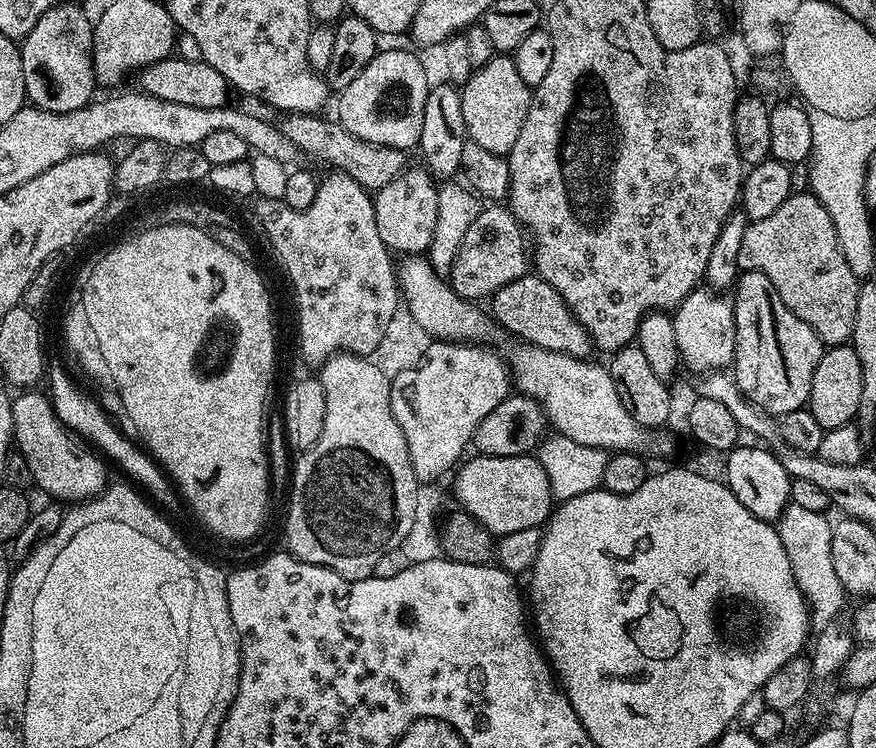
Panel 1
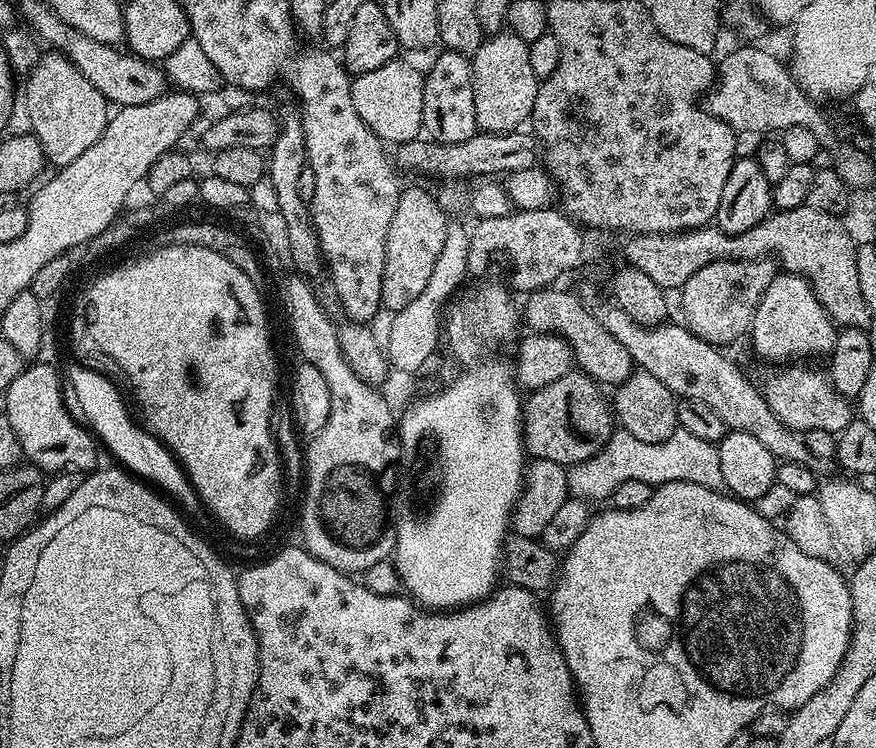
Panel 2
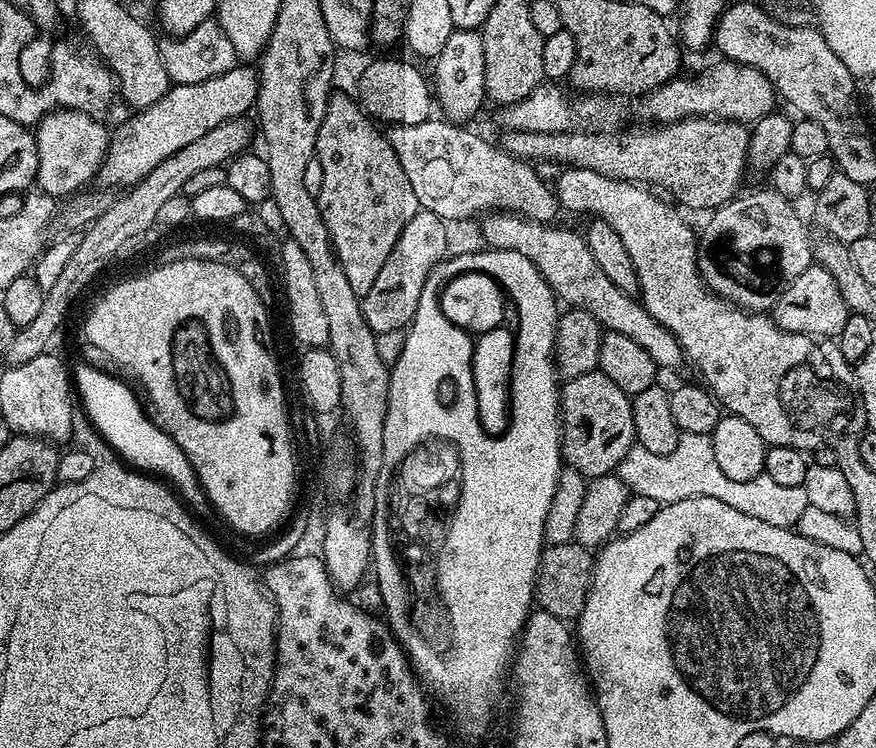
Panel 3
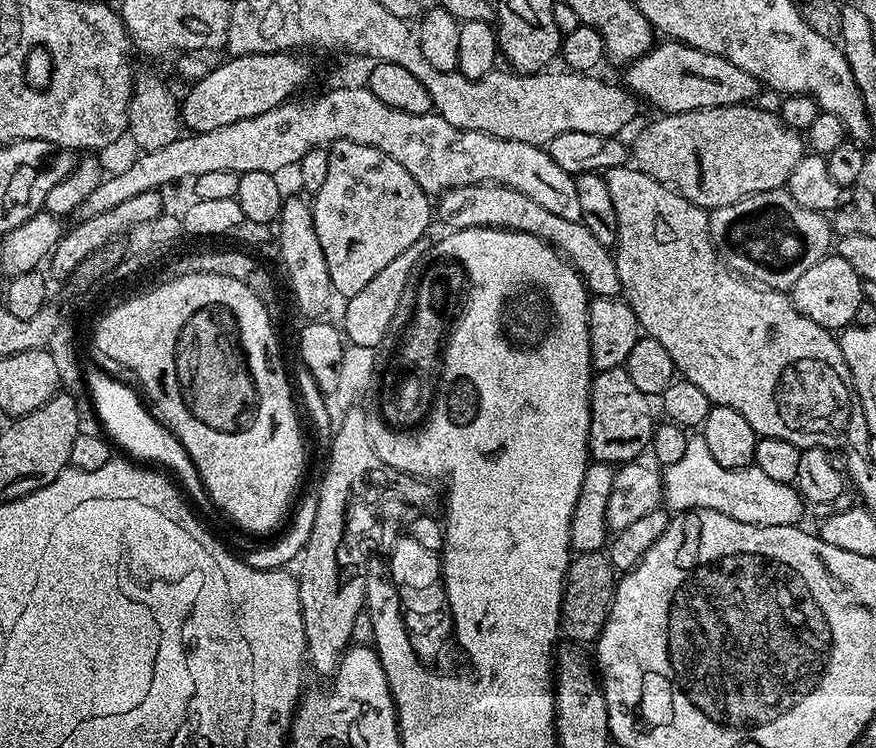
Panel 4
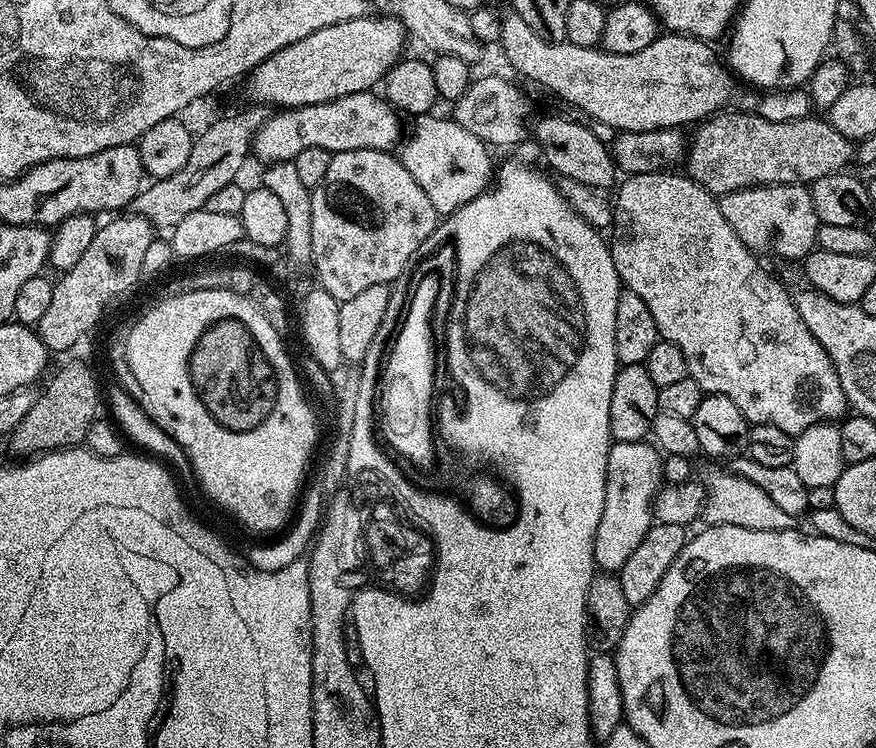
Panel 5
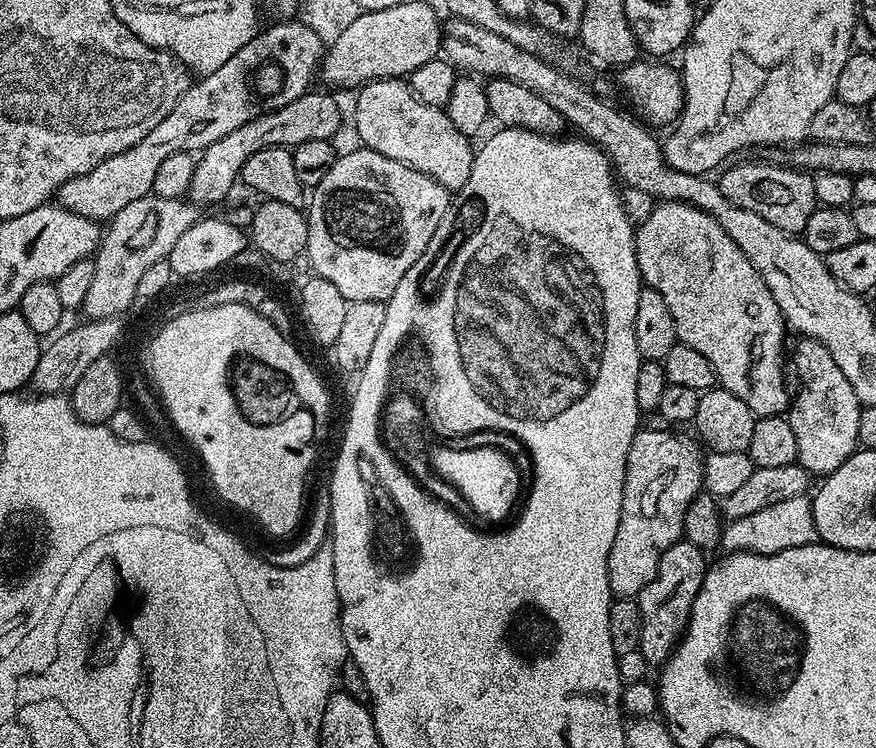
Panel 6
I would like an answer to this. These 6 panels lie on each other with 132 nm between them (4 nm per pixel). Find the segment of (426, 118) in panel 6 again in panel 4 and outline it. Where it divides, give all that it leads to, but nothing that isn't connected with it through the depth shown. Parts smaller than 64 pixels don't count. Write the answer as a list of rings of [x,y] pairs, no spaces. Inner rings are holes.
[[[471,184],[465,188],[452,188],[439,197],[434,212],[448,230],[502,228],[509,232],[529,232],[551,244],[580,273],[580,279],[593,297],[616,298],[621,295],[616,258],[610,249],[602,246],[602,242],[598,242],[598,238],[594,238],[594,234],[590,234],[590,230],[580,221],[567,221],[550,214],[538,206],[534,198],[518,194],[518,190],[503,188],[500,184]]]

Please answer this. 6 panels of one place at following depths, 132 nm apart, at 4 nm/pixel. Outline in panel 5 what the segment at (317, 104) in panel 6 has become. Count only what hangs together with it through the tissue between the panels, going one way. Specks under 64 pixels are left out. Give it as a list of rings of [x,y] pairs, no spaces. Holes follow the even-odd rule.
[[[248,106],[233,116],[224,116],[216,120],[204,133],[197,135],[192,141],[190,158],[178,174],[170,174],[170,178],[152,180],[147,186],[141,187],[140,192],[131,202],[130,208],[135,215],[146,218],[152,223],[153,229],[171,230],[186,218],[186,214],[194,214],[204,207],[209,198],[222,186],[237,183],[244,163],[250,160],[252,140],[256,131],[261,128],[270,112],[264,106]]]

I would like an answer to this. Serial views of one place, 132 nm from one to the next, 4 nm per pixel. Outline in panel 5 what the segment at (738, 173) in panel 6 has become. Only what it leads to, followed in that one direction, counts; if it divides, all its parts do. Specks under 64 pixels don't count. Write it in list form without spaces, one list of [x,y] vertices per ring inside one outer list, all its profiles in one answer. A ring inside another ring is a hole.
[[[761,184],[759,188],[743,188],[719,197],[722,218],[730,222],[734,234],[754,254],[769,252],[772,256],[781,256],[784,260],[803,261],[809,252],[817,247],[816,235],[820,229],[820,219],[814,210],[811,191],[802,184]]]

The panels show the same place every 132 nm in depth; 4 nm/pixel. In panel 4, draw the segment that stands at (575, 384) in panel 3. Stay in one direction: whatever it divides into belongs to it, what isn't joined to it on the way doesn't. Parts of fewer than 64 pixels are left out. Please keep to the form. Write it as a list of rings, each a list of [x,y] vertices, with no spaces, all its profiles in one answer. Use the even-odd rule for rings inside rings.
[[[621,366],[596,372],[590,393],[592,421],[588,431],[588,454],[597,464],[619,466],[639,461],[652,442],[653,401],[630,379],[627,367]]]

